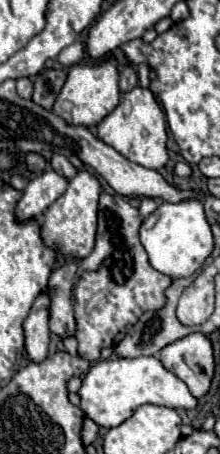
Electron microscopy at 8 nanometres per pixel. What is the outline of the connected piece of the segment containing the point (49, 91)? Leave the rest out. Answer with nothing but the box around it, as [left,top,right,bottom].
[33,69,67,109]

